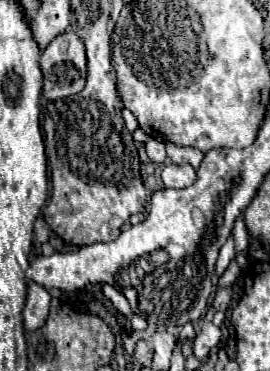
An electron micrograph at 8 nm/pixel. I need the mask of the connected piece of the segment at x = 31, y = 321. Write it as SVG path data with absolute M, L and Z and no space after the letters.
M30 282L26 306L22 312L26 332L34 332L34 330L44 326L44 322L48 318L48 304L50 304L50 294L42 286Z

